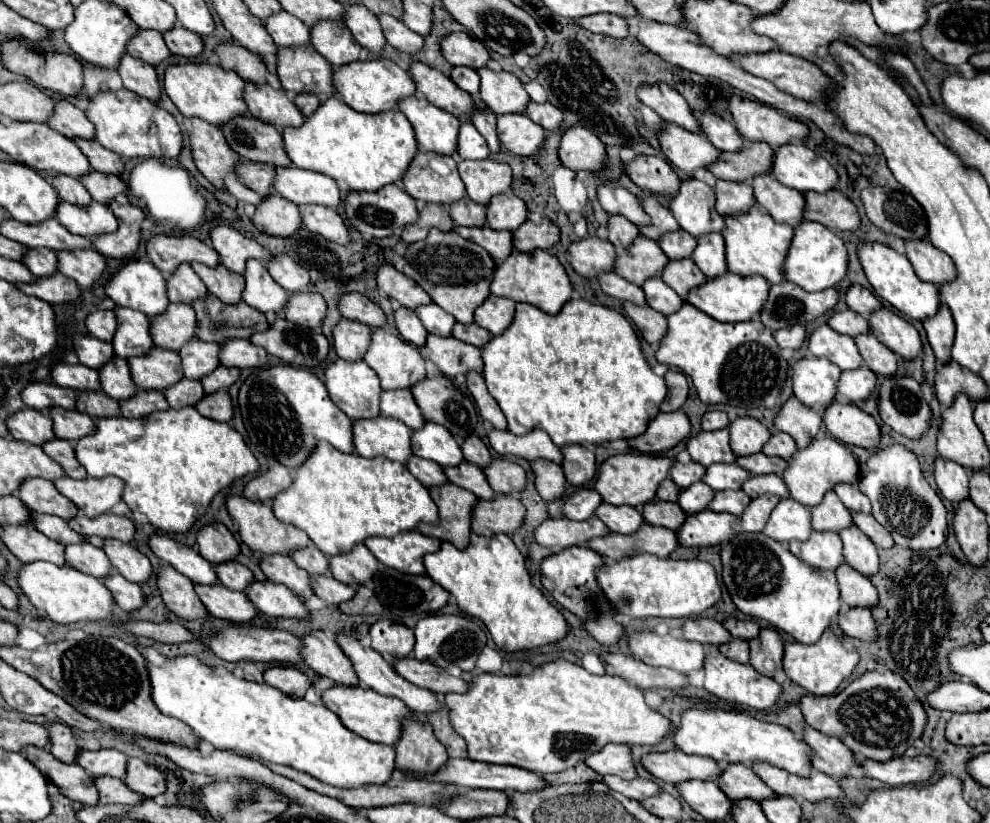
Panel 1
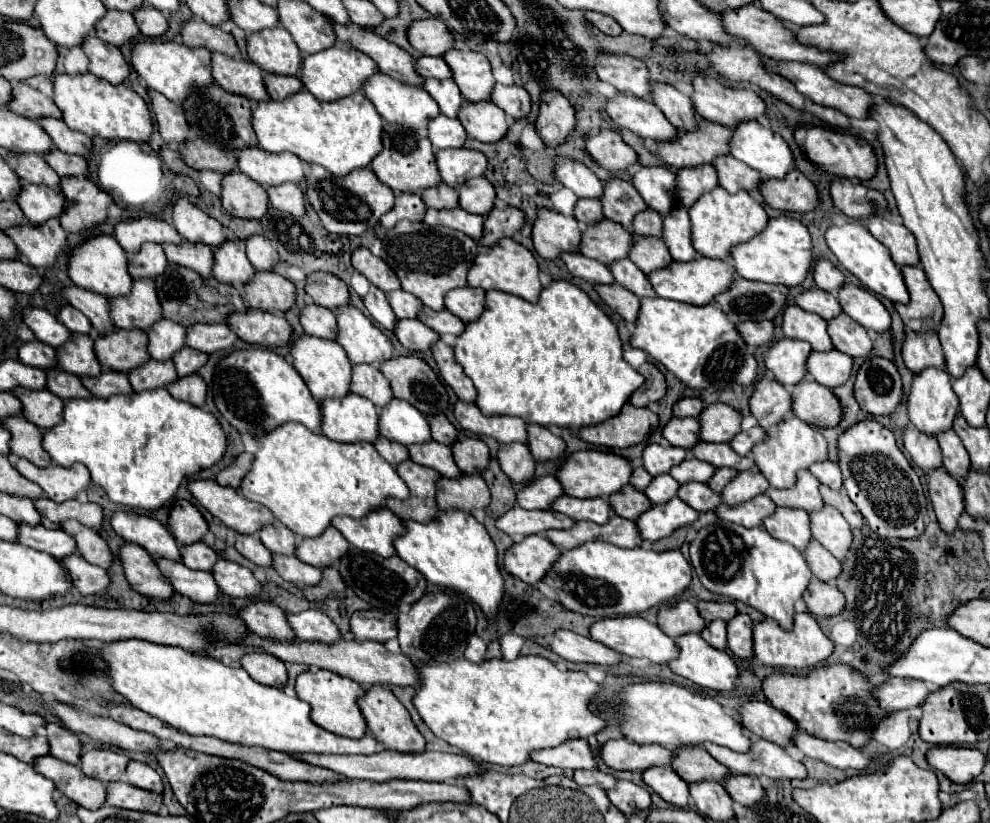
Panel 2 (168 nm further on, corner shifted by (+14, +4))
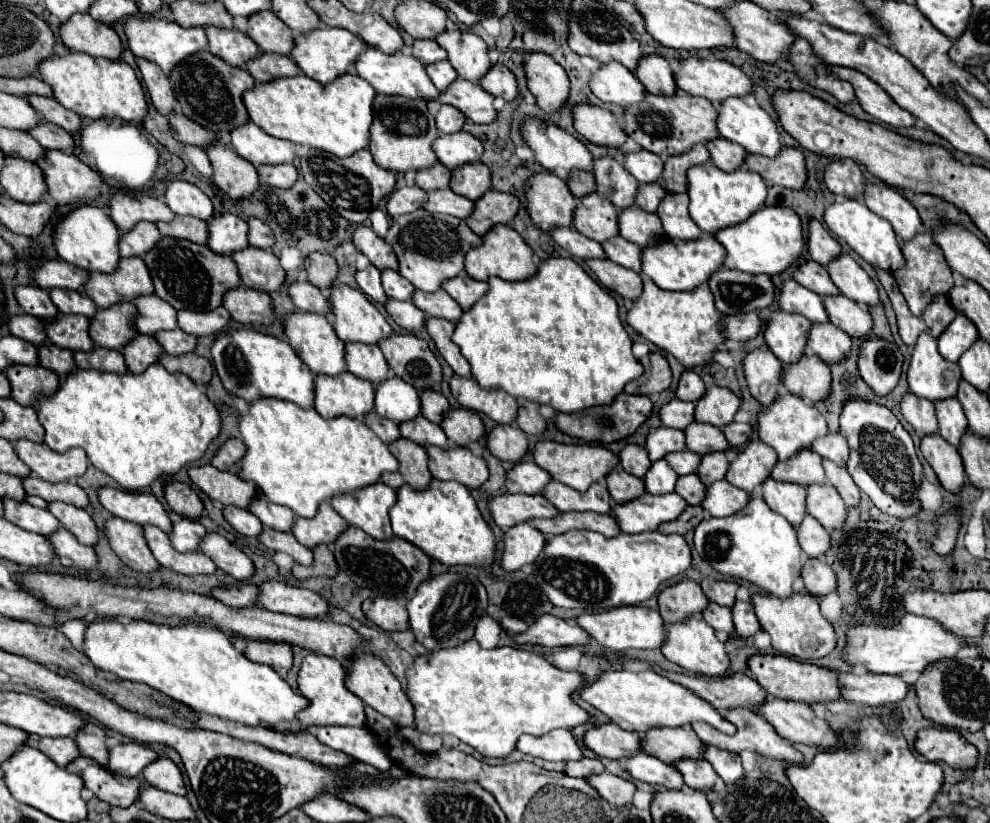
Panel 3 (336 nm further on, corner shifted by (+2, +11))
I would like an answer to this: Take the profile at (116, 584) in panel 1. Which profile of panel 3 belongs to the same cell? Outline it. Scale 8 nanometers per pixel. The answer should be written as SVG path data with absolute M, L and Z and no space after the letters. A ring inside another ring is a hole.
M59 529L57 533L53 533L53 537L49 537L49 541L53 543L55 553L57 553L63 567L73 567L75 565L83 571L89 571L89 569L97 567L95 549L79 543L77 537L73 533L69 533L67 529Z

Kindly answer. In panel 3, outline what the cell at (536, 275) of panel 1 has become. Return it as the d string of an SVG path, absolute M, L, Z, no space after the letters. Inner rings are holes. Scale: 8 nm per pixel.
M495 225L485 237L483 245L469 251L465 257L465 271L469 277L477 281L487 281L489 277L501 277L505 281L525 281L537 273L537 265L533 263L533 251L523 241L523 237L509 225Z

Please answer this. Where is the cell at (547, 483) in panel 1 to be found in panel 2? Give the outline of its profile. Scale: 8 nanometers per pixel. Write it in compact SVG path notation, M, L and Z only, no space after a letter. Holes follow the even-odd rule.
M501 444L497 450L497 462L501 470L517 484L533 478L535 462L525 444Z

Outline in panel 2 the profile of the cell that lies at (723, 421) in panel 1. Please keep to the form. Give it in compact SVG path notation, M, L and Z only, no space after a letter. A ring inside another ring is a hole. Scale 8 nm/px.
M695 396L691 398L681 398L673 404L673 416L679 416L679 418L685 418L685 416L693 416L697 418L703 410L703 402Z

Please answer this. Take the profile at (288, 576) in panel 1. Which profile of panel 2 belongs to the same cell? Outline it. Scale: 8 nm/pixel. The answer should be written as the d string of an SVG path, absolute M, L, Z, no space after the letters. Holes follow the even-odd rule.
M237 534L235 536L235 548L251 562L255 562L257 566L269 568L271 566L271 552L261 544L261 540L257 536L245 536L245 534Z

